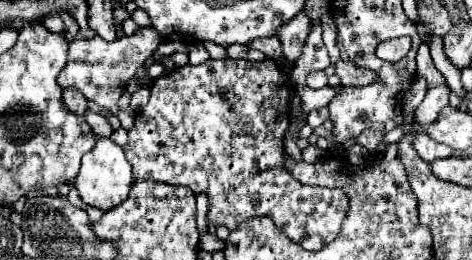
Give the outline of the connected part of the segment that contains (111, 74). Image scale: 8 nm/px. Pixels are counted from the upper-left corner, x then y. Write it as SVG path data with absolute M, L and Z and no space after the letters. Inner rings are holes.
M140 27L134 35L122 37L118 41L112 41L112 43L102 41L98 35L88 39L88 41L74 39L70 43L70 49L68 49L66 67L58 75L58 85L62 89L76 87L78 91L82 91L88 99L96 101L98 105L114 109L118 105L118 93L114 93L114 89L126 89L122 85L126 85L134 79L136 71L158 49L158 45L162 41L164 41L162 35L152 27Z

